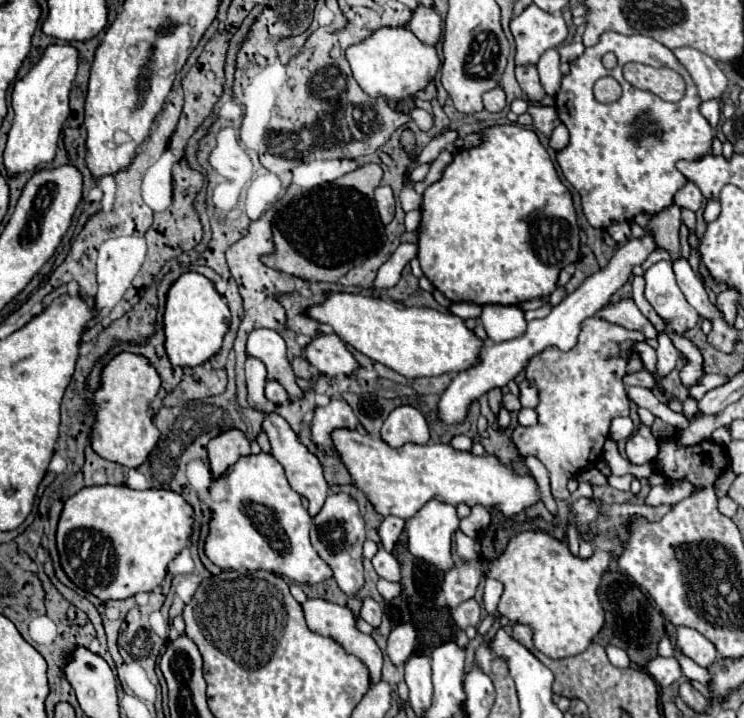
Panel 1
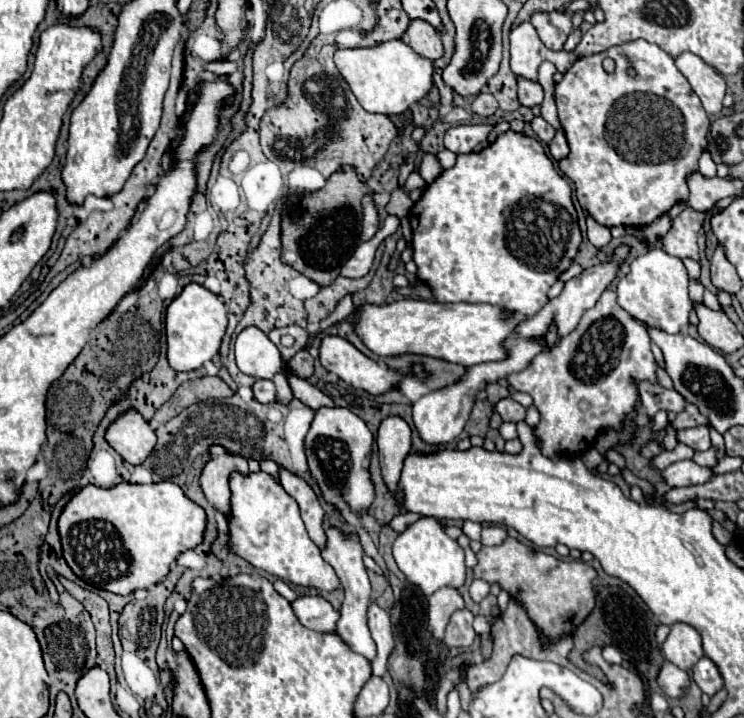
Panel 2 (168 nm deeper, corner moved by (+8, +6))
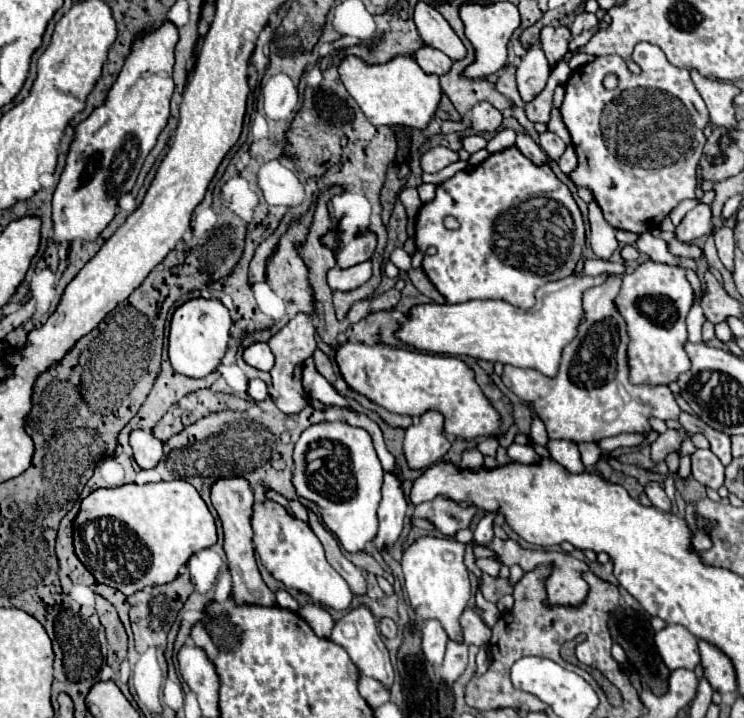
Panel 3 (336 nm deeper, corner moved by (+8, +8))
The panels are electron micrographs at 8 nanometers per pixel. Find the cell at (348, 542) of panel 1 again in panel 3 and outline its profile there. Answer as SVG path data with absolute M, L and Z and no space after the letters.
M359 604L353 610L349 610L341 620L337 620L337 624L333 628L333 634L331 634L331 640L347 650L347 654L351 656L351 660L355 662L355 666L359 668L359 672L363 676L377 678L387 688L391 688L391 684L393 684L393 666L389 662L389 652L387 652L387 648L385 648L385 644L383 644L383 640L377 632L377 622L375 622L375 616L371 614L369 606Z

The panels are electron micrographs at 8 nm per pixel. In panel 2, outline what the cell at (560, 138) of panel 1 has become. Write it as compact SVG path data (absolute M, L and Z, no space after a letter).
M563 130L557 132L557 136L555 136L553 142L549 144L549 148L551 148L551 156L553 156L557 162L569 156L569 146L567 146L567 138L565 138Z

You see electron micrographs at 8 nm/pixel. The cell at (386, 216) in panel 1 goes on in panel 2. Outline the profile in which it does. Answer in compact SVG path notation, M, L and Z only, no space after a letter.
M365 200L365 208L363 208L363 228L361 228L361 240L371 240L373 234L379 228L379 216L377 216L377 208L373 204L373 200Z

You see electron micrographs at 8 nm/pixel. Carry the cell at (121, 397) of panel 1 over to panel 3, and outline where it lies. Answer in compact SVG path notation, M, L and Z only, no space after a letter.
M133 430L129 434L133 458L141 468L153 468L163 458L163 442L157 440L151 430Z

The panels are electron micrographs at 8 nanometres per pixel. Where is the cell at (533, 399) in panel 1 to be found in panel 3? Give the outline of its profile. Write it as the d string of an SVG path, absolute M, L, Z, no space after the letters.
M547 442L547 450L551 454L553 460L557 460L561 466L565 466L569 472L585 472L585 466L581 464L581 458L579 458L579 450L577 450L577 444L575 442Z

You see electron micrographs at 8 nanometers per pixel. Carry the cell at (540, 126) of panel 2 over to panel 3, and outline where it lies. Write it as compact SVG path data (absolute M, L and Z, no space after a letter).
M545 130L543 134L539 134L539 144L541 144L541 148L543 148L553 160L559 160L559 156L565 152L565 142L563 142L557 134L553 134L553 132L549 132L549 130Z

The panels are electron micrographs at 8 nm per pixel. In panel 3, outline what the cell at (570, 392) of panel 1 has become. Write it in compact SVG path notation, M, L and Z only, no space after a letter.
M609 276L605 284L599 284L597 288L589 288L583 296L583 308L585 308L585 320L577 326L577 336L571 344L563 348L561 366L557 376L547 378L545 374L533 370L533 368L515 368L505 366L503 368L503 384L515 392L521 400L533 402L537 416L543 420L547 434L551 440L571 440L571 442L599 442L609 436L617 436L621 432L641 432L647 434L651 430L649 418L661 418L661 420L675 420L679 418L681 408L677 406L671 390L663 384L651 386L651 384L631 384L629 380L629 334L625 328L623 316L619 316L619 310L615 306L615 298L621 288L619 276Z

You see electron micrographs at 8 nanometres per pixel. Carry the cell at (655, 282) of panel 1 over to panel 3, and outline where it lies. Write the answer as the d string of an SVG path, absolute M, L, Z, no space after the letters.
M645 260L637 266L633 274L623 276L621 292L615 300L621 316L627 322L629 330L629 368L631 368L631 382L633 384L669 384L677 380L677 376L685 370L689 370L689 358L683 350L683 344L687 342L687 328L685 328L685 316L693 304L693 288L685 276L687 268L683 266L669 266L655 260Z

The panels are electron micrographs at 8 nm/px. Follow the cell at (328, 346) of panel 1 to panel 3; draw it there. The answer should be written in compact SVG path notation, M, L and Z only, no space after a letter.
M347 342L337 346L337 368L351 390L367 396L389 412L421 416L425 410L439 410L445 416L445 432L467 440L495 436L499 432L499 414L477 386L473 370L459 358Z

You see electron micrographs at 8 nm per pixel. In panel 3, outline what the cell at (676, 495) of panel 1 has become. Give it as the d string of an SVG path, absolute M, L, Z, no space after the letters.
M695 450L695 454L691 454L691 476L699 484L717 490L725 478L723 470L723 464L711 450Z

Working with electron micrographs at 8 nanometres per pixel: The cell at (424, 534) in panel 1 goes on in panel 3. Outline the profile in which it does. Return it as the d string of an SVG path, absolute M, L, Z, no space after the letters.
M421 536L417 538L413 544L409 544L409 548L405 548L403 552L403 574L405 574L405 590L409 596L409 602L415 610L417 616L421 618L437 618L443 628L447 630L447 636L451 640L461 642L461 628L459 628L459 616L463 614L467 600L471 596L471 588L469 588L469 570L465 566L465 544L453 540L453 538L437 538L437 536Z

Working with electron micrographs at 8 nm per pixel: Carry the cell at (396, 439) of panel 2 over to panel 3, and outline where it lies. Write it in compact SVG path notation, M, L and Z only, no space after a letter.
M385 472L383 478L383 502L379 506L379 532L375 546L383 548L389 542L395 542L403 530L403 520L407 514L407 498L401 488L401 472Z

